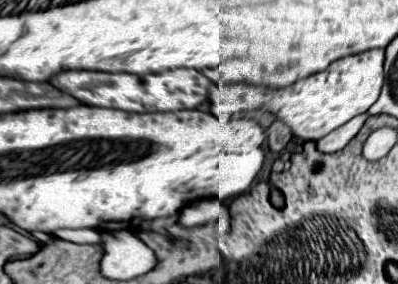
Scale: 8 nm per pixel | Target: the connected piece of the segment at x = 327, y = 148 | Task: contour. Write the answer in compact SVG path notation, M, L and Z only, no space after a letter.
M361 114L361 116L355 116L353 120L349 120L347 124L343 124L339 130L333 130L331 134L323 136L319 142L317 142L317 150L323 152L323 154L333 154L333 152L339 152L341 148L345 148L345 144L361 130L363 122L367 120L367 114Z

